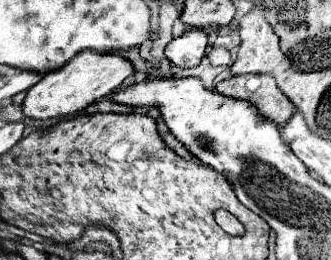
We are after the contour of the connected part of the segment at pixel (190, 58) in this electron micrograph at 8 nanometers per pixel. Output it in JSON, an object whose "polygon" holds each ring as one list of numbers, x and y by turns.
{"polygon":[[188,29,184,35,172,39,166,47,166,57,170,63,174,63,180,69,196,67,206,51,208,45,208,35,202,29]]}

